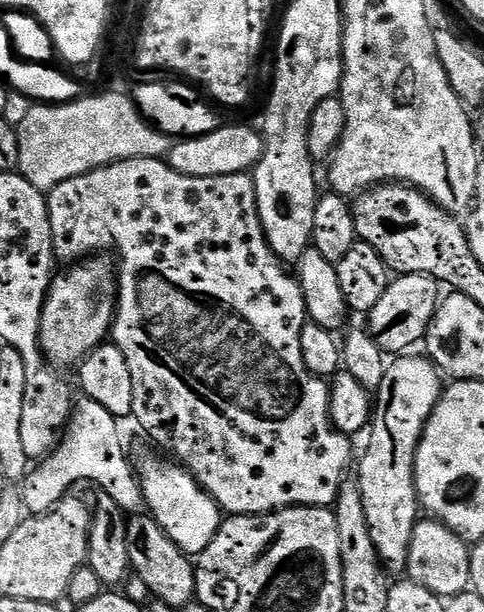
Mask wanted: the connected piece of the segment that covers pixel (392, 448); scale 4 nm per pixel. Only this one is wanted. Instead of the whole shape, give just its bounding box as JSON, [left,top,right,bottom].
[355,353,443,573]

